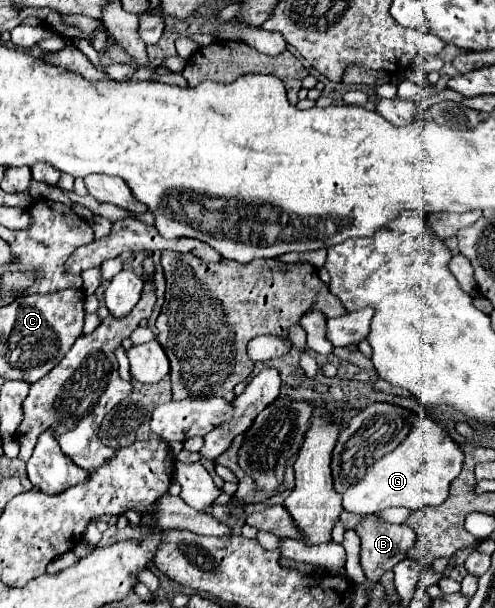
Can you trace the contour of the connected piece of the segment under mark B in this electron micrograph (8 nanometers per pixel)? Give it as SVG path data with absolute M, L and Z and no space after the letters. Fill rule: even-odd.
M379 514L363 516L355 532L361 538L361 566L371 582L379 580L387 570L393 570L393 566L399 564L403 558L409 558L409 552L415 548L417 542L417 534L407 524L389 524Z

